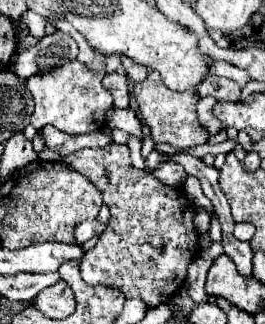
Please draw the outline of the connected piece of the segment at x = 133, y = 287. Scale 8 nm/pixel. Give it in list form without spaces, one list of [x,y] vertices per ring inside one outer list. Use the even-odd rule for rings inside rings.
[[[114,142],[100,150],[84,148],[72,152],[62,162],[100,188],[112,214],[106,234],[80,260],[82,280],[90,286],[116,288],[126,300],[140,298],[148,308],[168,302],[182,290],[186,268],[200,252],[200,236],[192,224],[194,204],[184,188],[170,188],[152,174],[134,168],[128,146]]]

